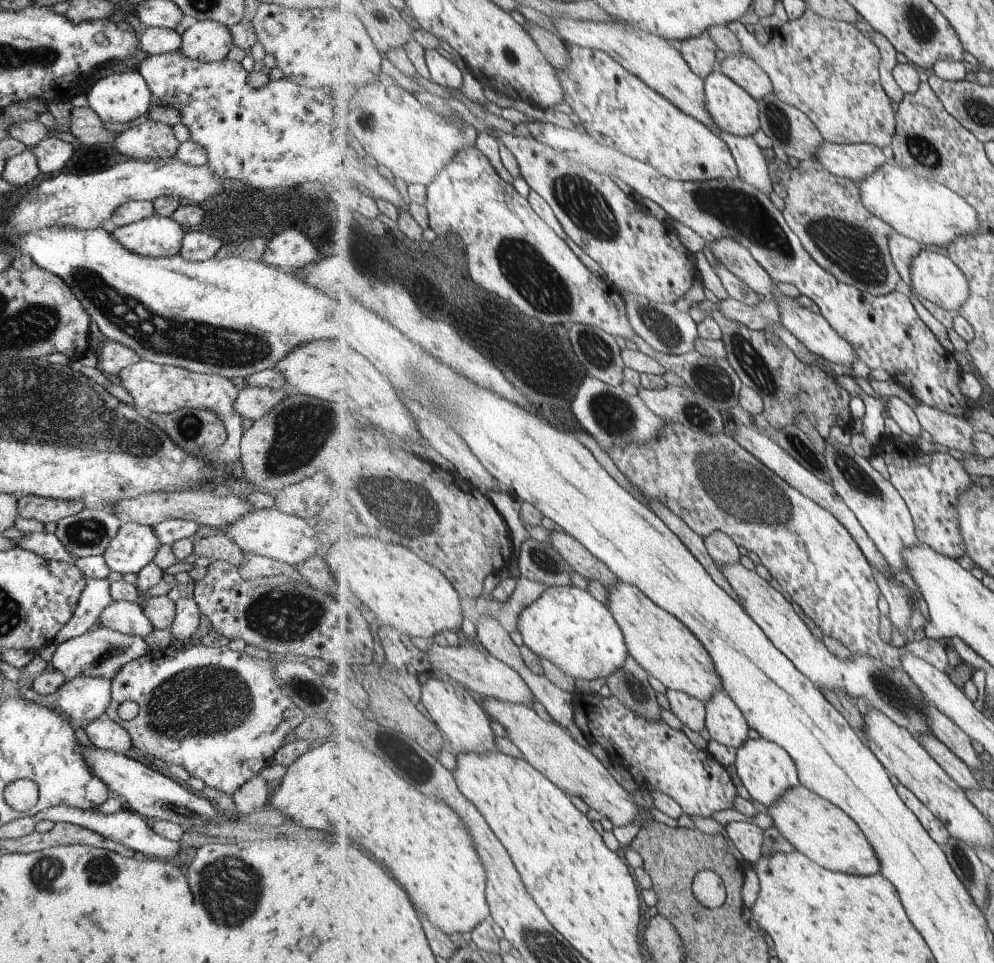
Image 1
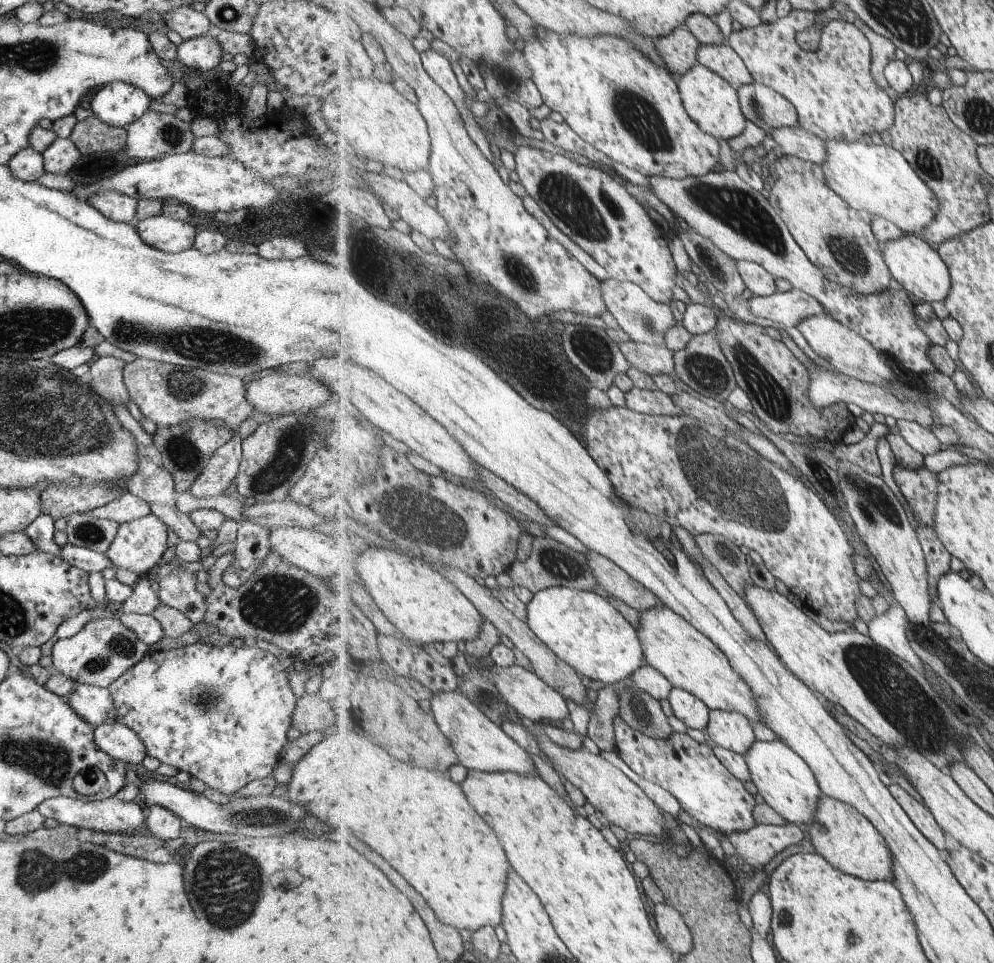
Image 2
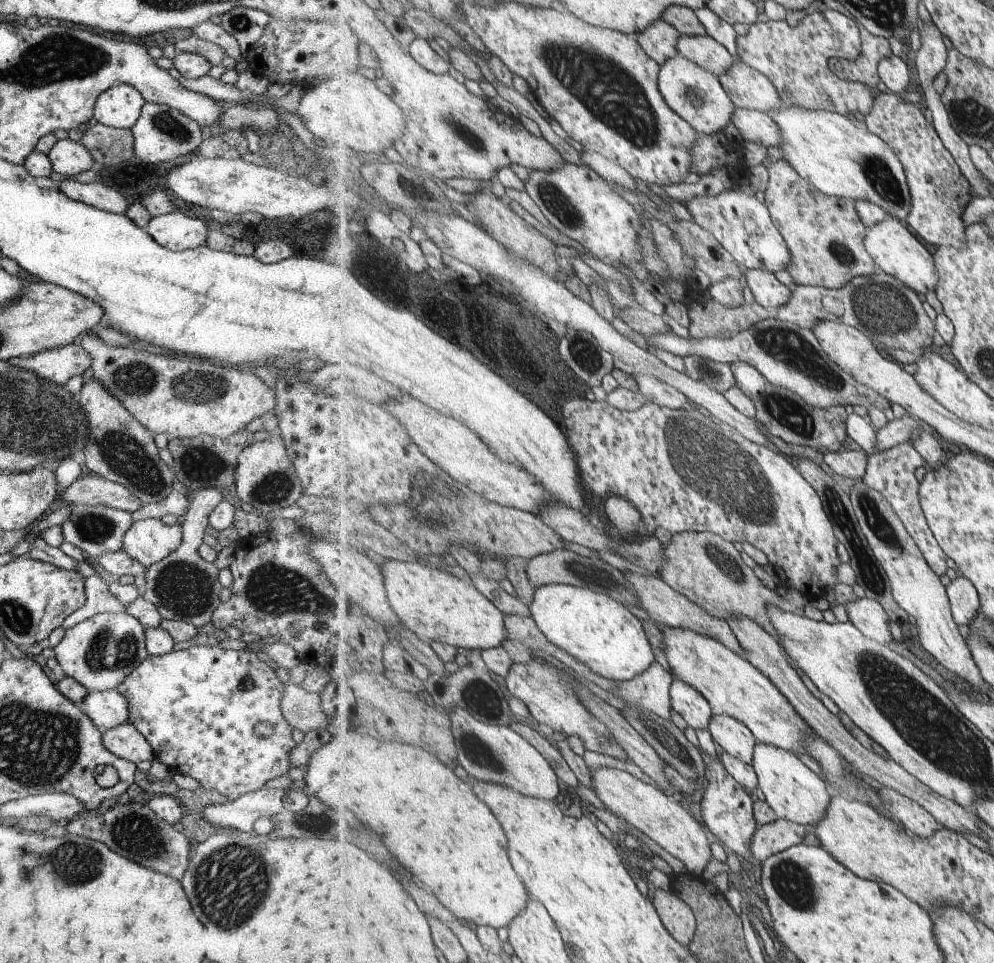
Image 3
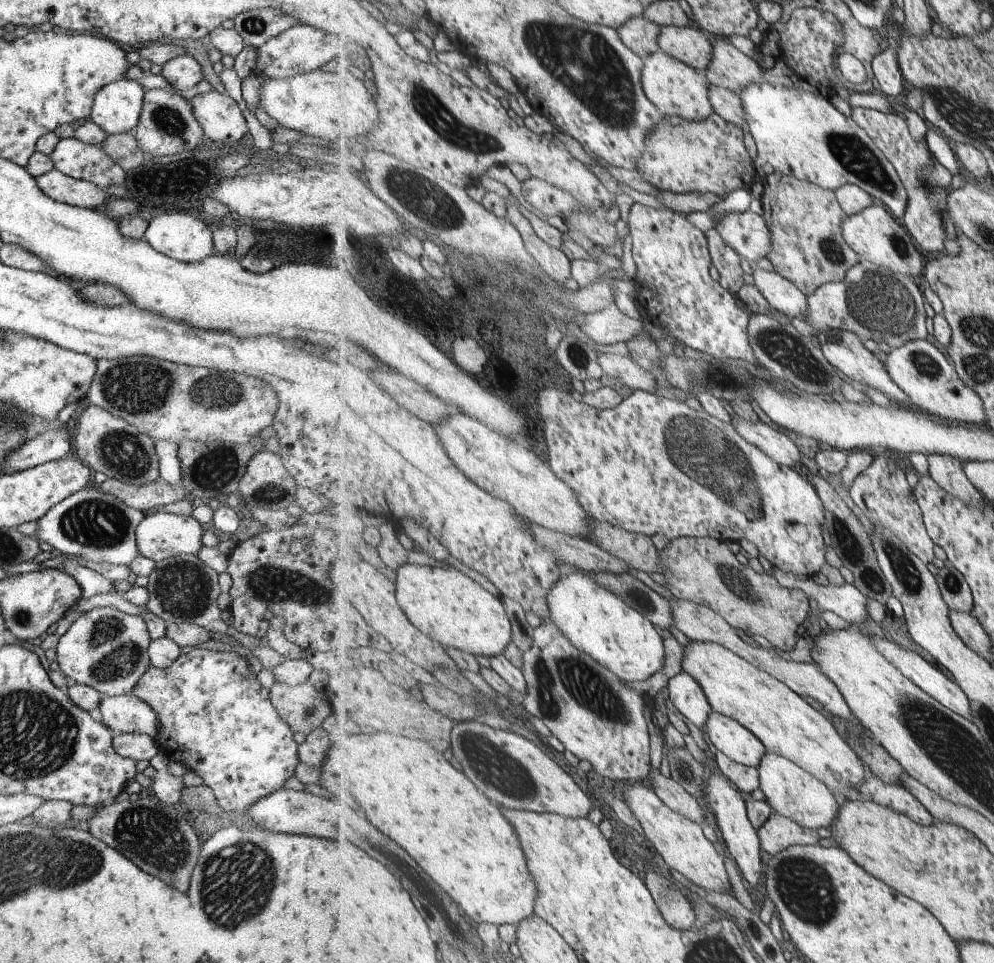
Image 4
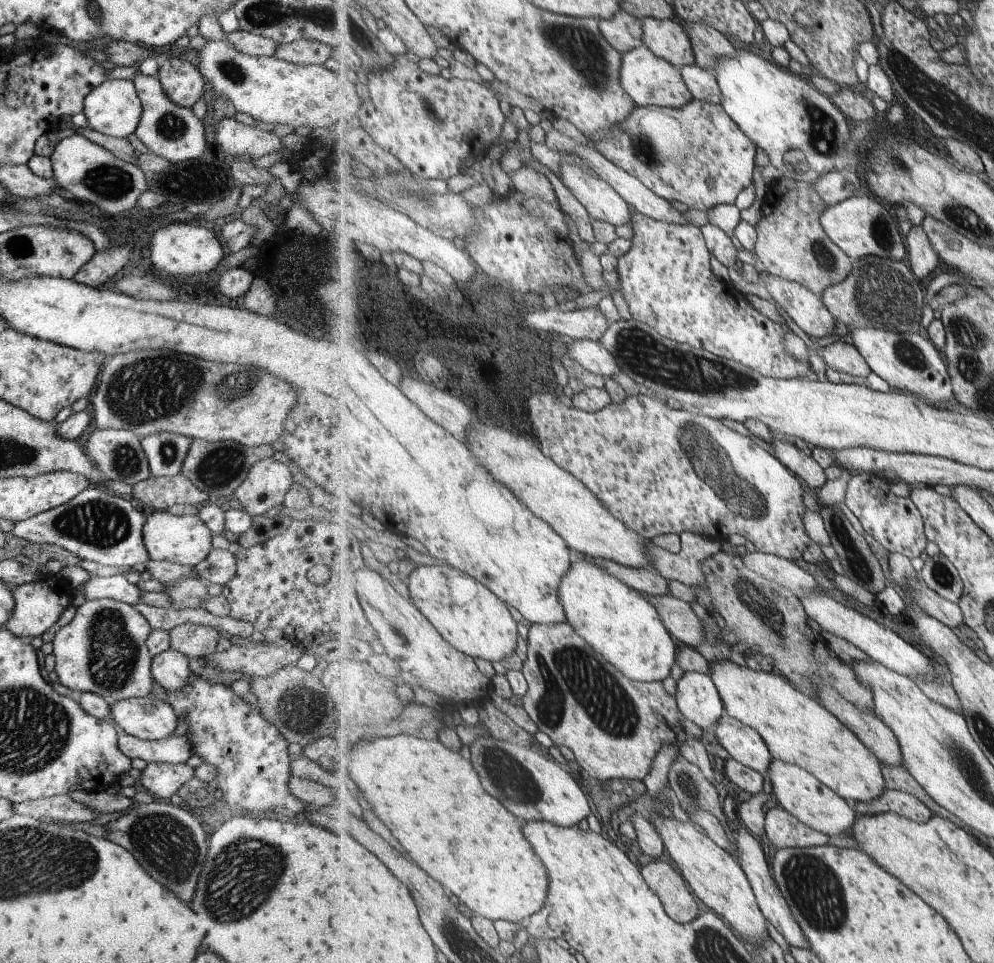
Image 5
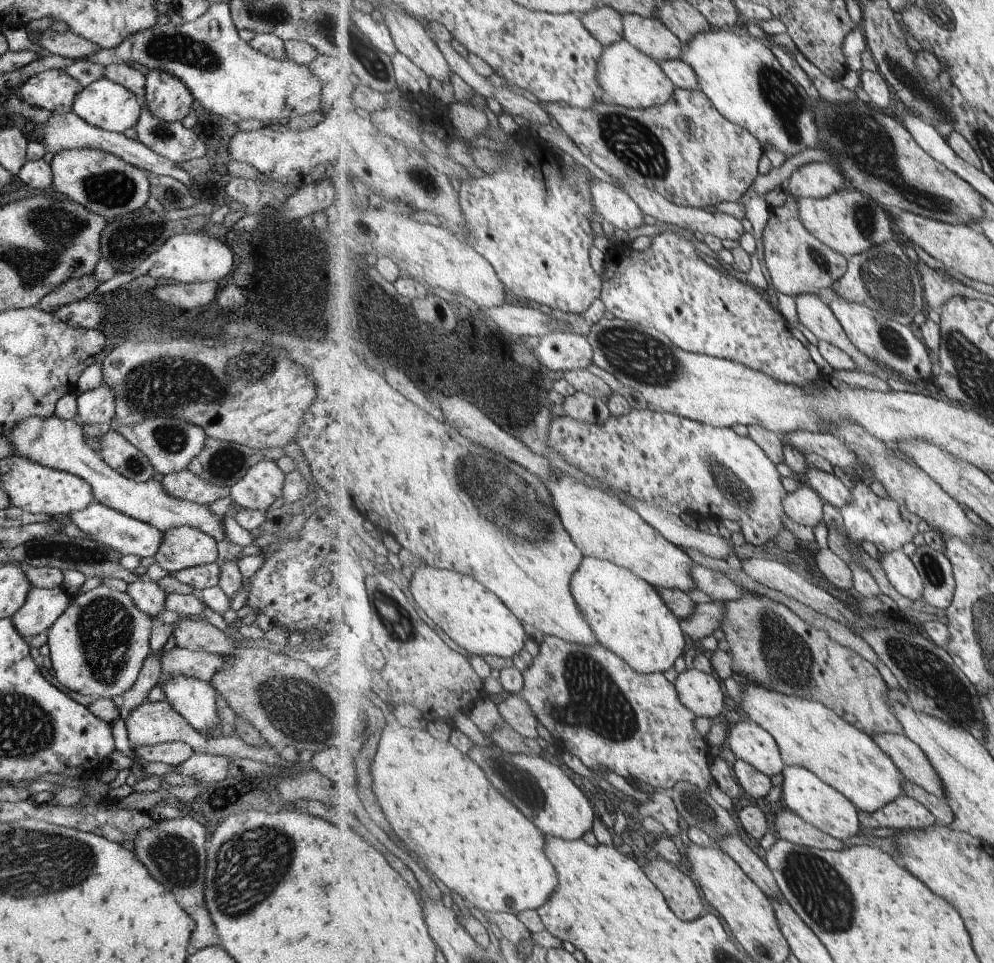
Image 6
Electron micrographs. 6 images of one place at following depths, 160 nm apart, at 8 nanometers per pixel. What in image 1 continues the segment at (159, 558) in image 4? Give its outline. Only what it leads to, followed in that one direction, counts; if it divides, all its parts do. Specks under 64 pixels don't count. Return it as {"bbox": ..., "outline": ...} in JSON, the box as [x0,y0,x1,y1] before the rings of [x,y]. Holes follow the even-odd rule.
{"bbox":[102,522,159,574],"outline":[[[136,522],[121,524],[102,552],[108,570],[135,574],[151,561],[159,548],[152,528]]]}

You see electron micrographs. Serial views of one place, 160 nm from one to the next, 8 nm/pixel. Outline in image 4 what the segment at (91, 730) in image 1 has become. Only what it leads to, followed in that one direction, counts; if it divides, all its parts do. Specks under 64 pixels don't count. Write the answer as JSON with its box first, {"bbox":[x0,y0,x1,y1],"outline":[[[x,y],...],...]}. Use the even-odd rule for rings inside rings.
{"bbox":[111,733,158,760],"outline":[[[113,733],[111,744],[113,750],[123,758],[137,760],[149,760],[158,753],[155,740],[143,733]]]}

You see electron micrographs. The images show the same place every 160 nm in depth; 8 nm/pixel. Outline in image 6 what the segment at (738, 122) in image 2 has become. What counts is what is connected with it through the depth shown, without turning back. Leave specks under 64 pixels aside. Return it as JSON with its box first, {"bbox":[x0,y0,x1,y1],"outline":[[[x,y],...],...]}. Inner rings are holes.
{"bbox":[598,40,676,109],"outline":[[[627,40],[606,47],[598,63],[603,100],[632,109],[664,105],[676,92],[673,79],[664,71],[657,60],[639,50]]]}

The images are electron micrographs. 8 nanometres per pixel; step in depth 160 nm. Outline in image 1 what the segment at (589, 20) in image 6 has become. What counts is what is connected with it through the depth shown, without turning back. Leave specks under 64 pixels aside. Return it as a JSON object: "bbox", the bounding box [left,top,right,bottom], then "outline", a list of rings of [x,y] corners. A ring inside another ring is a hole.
{"bbox":[680,32,719,79],"outline":[[[708,32],[701,36],[691,37],[681,42],[680,52],[690,64],[695,74],[706,79],[713,71],[717,70],[715,51],[719,52],[717,43]]]}

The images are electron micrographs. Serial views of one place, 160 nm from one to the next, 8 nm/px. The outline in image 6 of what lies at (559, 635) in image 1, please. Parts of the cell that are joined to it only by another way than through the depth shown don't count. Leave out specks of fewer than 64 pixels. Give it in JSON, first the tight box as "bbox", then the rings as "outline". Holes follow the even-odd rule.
{"bbox":[570,557,685,674],"outline":[[[585,557],[570,589],[600,644],[643,674],[667,672],[685,652],[685,633],[659,591],[632,570],[617,563]]]}

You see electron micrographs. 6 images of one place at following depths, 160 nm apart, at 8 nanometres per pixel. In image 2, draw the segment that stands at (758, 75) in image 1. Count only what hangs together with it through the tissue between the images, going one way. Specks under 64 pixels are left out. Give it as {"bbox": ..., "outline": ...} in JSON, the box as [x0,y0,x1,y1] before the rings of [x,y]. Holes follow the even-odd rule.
{"bbox":[699,45,755,89],"outline":[[[703,45],[699,51],[700,64],[719,73],[737,89],[755,82],[744,58],[725,45]]]}

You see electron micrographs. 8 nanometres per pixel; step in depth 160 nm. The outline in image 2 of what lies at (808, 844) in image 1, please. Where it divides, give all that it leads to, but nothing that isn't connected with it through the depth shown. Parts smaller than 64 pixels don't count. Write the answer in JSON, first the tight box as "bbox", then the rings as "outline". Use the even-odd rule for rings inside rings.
{"bbox":[807,794,893,881],"outline":[[[822,794],[814,819],[807,826],[807,836],[815,852],[837,867],[837,870],[866,881],[893,880],[892,850],[877,827],[854,806]]]}

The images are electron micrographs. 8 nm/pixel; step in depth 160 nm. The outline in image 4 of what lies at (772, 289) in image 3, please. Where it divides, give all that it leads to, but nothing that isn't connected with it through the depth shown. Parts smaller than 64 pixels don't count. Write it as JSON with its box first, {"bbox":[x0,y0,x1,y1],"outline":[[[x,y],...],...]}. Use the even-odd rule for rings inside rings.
{"bbox":[753,268,809,322],"outline":[[[758,268],[753,271],[754,284],[773,309],[809,322],[808,296],[776,270],[769,272]]]}

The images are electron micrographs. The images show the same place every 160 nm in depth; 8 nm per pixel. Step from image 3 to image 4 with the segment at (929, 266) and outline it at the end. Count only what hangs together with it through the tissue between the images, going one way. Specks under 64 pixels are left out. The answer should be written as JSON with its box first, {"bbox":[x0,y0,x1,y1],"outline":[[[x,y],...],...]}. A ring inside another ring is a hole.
{"bbox":[844,204,923,279],"outline":[[[873,204],[873,206],[866,208],[859,214],[848,216],[848,220],[844,222],[844,237],[849,243],[849,246],[856,250],[861,258],[865,261],[871,261],[878,267],[884,267],[885,269],[891,269],[894,273],[910,276],[911,278],[917,279],[923,272],[923,256],[922,252],[919,252],[918,248],[915,248],[913,244],[914,238],[907,236],[907,228],[903,224],[899,224],[883,205]]]}

